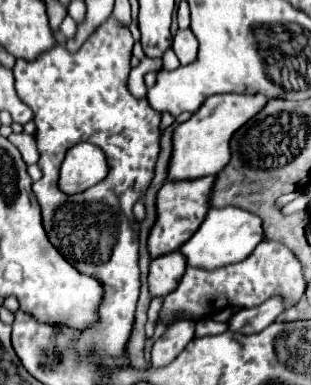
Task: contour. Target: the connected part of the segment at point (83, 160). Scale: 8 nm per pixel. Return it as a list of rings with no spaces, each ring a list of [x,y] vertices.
[[[89,142],[70,148],[61,164],[58,187],[64,193],[80,193],[100,183],[108,173],[106,157],[100,147]]]

